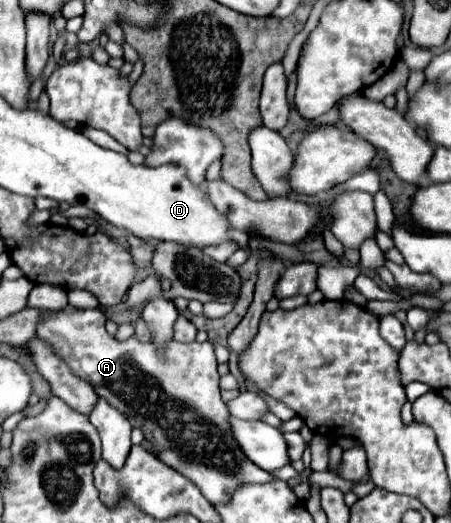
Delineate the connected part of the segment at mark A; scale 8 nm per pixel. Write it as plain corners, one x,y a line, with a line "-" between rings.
67,305
61,311
45,311
41,313
41,321
37,323
37,337
53,349
53,353
69,365
69,369
93,385
99,397
107,399
111,407
117,407
127,419
131,419
133,427
141,427
145,441
151,445
153,453
169,467
185,475
193,481
205,499
211,505
227,503
233,497
233,491
241,485
249,483
269,483
275,477
267,471
261,471
255,463
245,459
241,447
233,439
233,431
229,431
229,409
221,401
219,393
219,373
217,361
213,355
213,345
205,343
177,343
169,339
165,343
165,351
159,353
159,347
153,341
139,341
137,337
129,337
119,341
105,331
105,313
101,309
77,309

